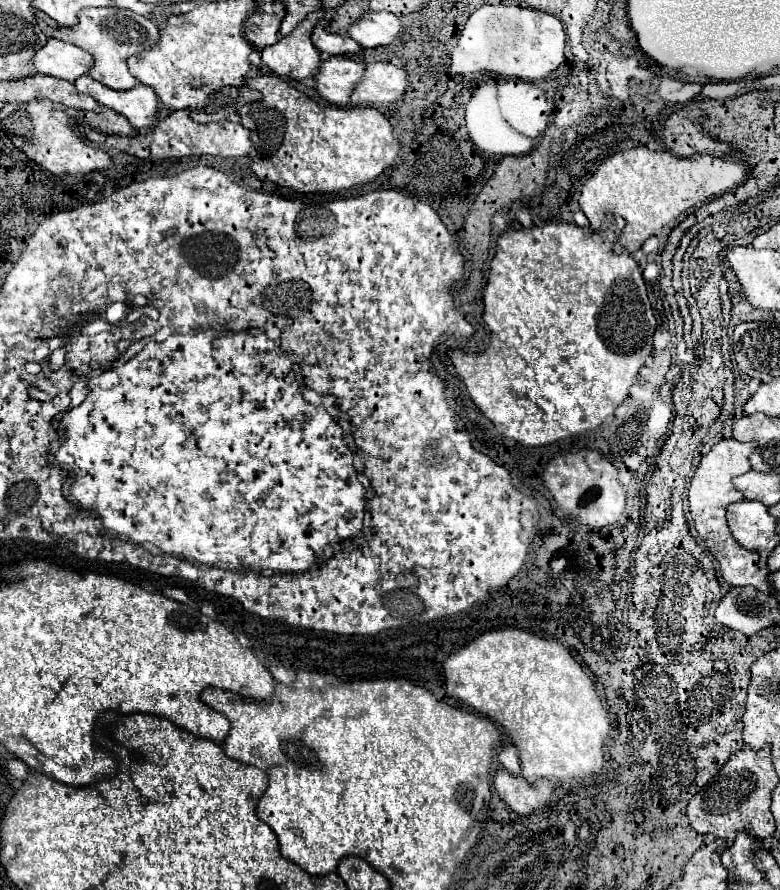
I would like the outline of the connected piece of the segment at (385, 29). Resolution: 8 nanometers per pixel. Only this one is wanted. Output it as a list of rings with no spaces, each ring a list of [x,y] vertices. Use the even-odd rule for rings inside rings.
[[[367,12],[349,28],[349,36],[363,48],[389,46],[401,32],[401,20],[391,12]]]

